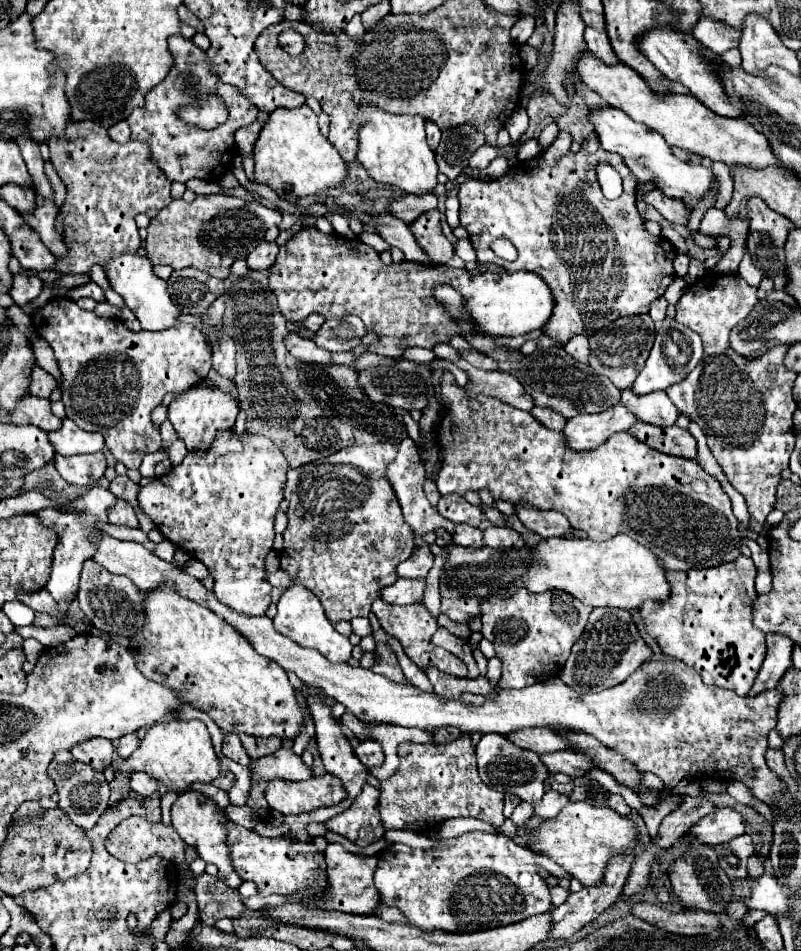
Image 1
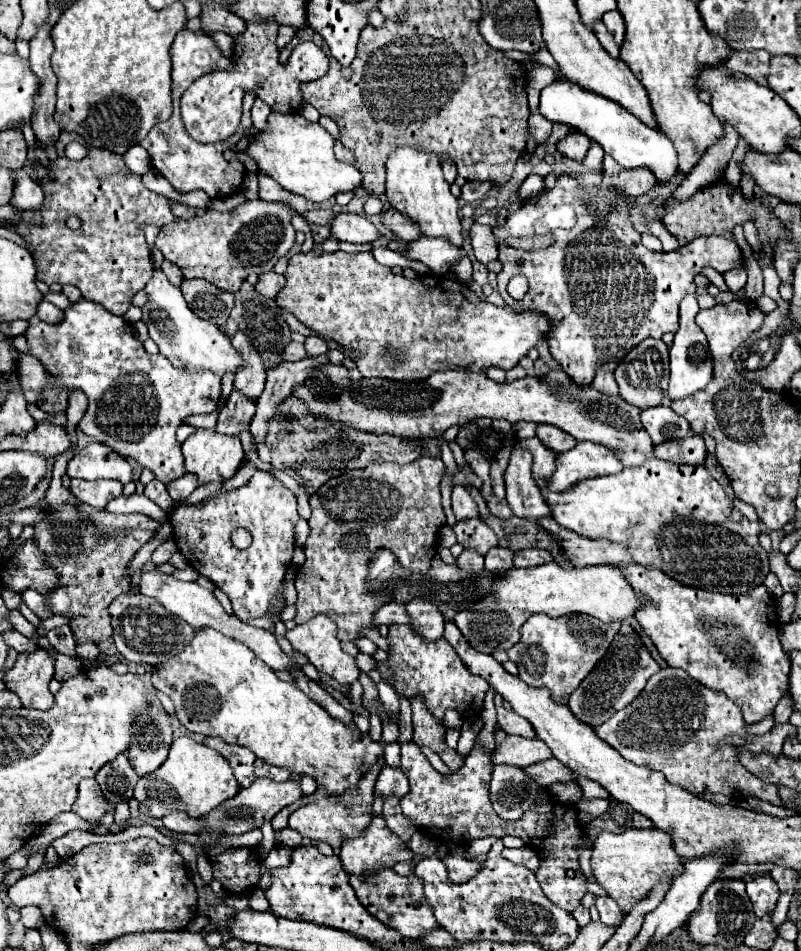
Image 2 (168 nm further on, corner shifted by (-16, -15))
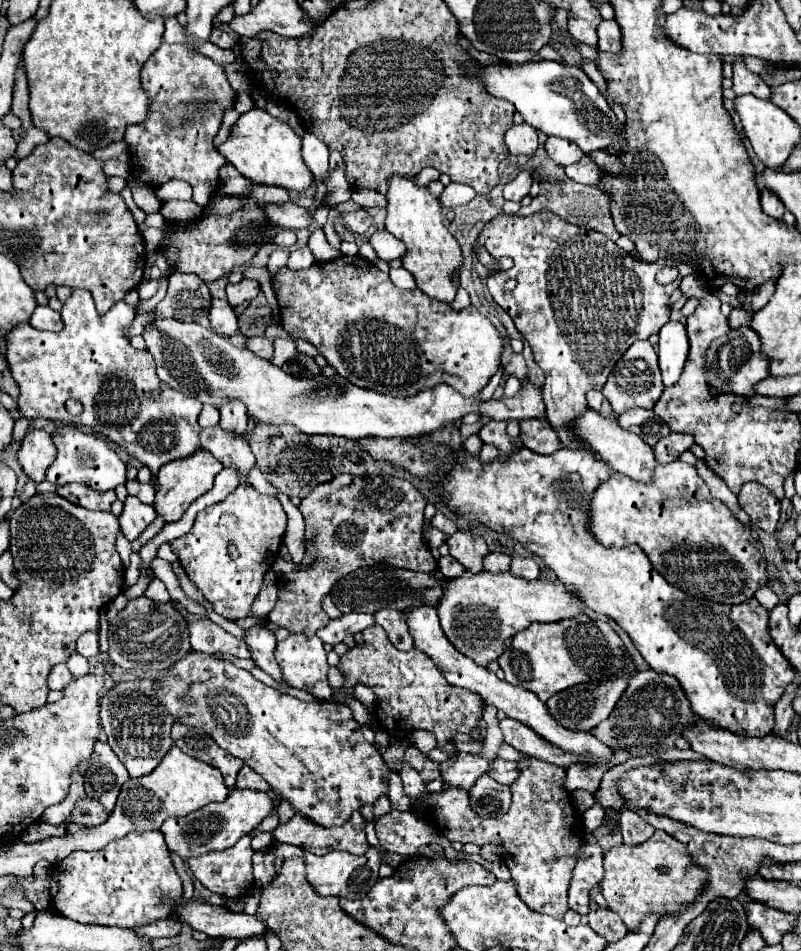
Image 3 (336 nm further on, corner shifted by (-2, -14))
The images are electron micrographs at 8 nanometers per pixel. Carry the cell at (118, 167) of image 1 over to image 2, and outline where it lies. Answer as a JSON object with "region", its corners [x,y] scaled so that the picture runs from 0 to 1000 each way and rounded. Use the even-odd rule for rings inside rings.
{"region":[[[77,139],[72,149],[70,149],[70,158],[72,158],[72,166],[60,170],[60,179],[57,175],[52,175],[47,168],[42,172],[50,196],[55,200],[55,215],[50,221],[22,221],[25,231],[7,231],[5,236],[10,236],[10,240],[15,244],[22,244],[40,261],[42,261],[42,273],[45,273],[45,282],[47,288],[45,292],[55,299],[90,299],[97,301],[102,305],[102,311],[110,315],[120,315],[125,318],[137,330],[142,332],[155,332],[157,326],[165,322],[165,313],[172,305],[177,305],[182,301],[182,297],[187,294],[190,286],[192,286],[192,278],[190,278],[190,265],[182,254],[180,244],[177,244],[177,236],[195,236],[195,238],[207,238],[212,236],[212,231],[217,231],[215,221],[212,221],[212,210],[205,206],[197,206],[192,202],[187,202],[175,185],[165,183],[152,164],[127,158],[127,156],[110,156],[110,162],[92,170],[85,168],[80,162],[80,156],[90,149],[100,149],[100,143],[90,141],[90,139]],[[87,225],[95,225],[102,229],[102,240],[97,242],[87,242],[82,238],[82,229]]]}

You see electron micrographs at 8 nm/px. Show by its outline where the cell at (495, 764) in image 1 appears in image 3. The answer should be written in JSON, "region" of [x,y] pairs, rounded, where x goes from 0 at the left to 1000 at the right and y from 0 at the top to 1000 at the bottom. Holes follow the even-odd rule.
{"region":[[[602,815],[587,830],[587,846],[599,859],[622,859],[634,853],[637,844],[637,828],[617,821],[612,815]]]}

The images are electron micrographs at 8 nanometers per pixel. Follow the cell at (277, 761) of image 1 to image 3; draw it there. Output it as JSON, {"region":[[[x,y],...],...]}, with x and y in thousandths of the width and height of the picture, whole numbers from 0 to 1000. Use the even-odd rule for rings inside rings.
{"region":[[[290,830],[282,842],[277,844],[260,844],[257,849],[240,853],[230,859],[207,861],[200,874],[207,880],[210,893],[222,897],[227,903],[235,903],[240,899],[252,899],[260,895],[275,895],[275,893],[290,891],[302,878],[310,878],[315,872],[320,872],[322,865],[332,857],[337,857],[340,851],[342,851],[342,840],[337,838],[335,832]]]}

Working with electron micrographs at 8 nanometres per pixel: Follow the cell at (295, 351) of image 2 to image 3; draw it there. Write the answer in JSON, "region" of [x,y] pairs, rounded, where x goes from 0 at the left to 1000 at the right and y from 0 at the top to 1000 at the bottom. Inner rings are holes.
{"region":[[[312,354],[310,361],[307,361],[307,365],[310,365],[315,371],[320,371],[322,375],[335,377],[335,380],[337,380],[340,373],[342,373],[342,363],[340,363],[340,359],[332,356],[332,354]]]}

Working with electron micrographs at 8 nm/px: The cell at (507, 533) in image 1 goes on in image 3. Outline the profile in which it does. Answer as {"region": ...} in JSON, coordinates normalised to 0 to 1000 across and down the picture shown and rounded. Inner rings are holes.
{"region":[[[639,586],[639,594],[637,594],[637,600],[642,605],[649,605],[649,607],[657,607],[657,609],[669,609],[672,603],[674,603],[674,596],[667,588],[662,586]]]}

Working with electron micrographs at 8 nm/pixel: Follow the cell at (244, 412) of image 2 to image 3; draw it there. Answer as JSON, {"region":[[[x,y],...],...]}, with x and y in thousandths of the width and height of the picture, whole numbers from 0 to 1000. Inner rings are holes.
{"region":[[[267,447],[250,453],[250,468],[270,483],[275,483],[282,491],[295,491],[300,495],[300,508],[310,506],[307,502],[317,489],[317,478],[307,462],[280,453],[275,447]]]}

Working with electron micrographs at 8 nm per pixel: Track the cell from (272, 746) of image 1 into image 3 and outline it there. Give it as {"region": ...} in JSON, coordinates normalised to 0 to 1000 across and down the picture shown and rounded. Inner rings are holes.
{"region":[[[302,807],[300,813],[297,813],[297,821],[295,821],[295,828],[302,828],[302,830],[325,830],[325,832],[340,832],[340,828],[325,819],[325,815],[312,809],[312,807]]]}

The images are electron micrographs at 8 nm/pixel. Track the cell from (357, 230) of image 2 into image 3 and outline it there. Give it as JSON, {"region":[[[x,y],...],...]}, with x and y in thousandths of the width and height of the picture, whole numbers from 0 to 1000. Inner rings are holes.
{"region":[[[365,211],[355,216],[332,216],[332,226],[340,234],[360,241],[380,241],[392,234],[390,224]]]}

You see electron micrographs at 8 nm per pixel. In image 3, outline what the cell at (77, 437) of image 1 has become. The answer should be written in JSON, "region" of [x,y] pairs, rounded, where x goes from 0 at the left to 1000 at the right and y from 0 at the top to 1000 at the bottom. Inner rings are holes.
{"region":[[[75,449],[70,455],[65,455],[65,462],[72,472],[72,478],[57,495],[57,504],[62,508],[82,510],[95,506],[122,516],[135,516],[145,510],[157,508],[157,489],[145,478],[145,474],[130,462],[122,462],[117,455],[107,455],[95,449]]]}

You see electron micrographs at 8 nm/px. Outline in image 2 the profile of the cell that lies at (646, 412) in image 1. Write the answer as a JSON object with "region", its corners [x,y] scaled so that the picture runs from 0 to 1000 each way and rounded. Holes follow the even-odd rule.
{"region":[[[836,427],[806,429],[801,431],[799,442],[816,467],[826,467],[834,463],[849,463],[861,454],[859,444],[844,433],[839,433]]]}

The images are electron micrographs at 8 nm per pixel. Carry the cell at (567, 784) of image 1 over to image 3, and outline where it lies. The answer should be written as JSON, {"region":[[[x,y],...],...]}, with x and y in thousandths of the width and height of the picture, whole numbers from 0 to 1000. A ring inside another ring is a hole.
{"region":[[[742,844],[737,851],[732,851],[732,853],[729,853],[727,861],[729,861],[732,872],[742,874],[744,870],[749,870],[749,865],[752,865],[752,861],[754,861],[754,849],[749,849],[747,844]]]}

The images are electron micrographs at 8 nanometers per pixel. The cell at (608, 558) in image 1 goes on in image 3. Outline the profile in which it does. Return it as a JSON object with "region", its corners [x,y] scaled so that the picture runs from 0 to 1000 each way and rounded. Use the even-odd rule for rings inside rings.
{"region":[[[549,600],[547,607],[554,611],[554,628],[547,636],[549,657],[562,672],[562,676],[597,699],[609,699],[612,695],[622,693],[629,685],[629,674],[637,672],[642,666],[657,661],[662,655],[689,655],[707,649],[724,647],[732,636],[727,628],[707,617],[702,611],[692,609],[652,609],[639,605],[637,600],[629,603],[587,603],[582,600],[572,609],[554,609]]]}

